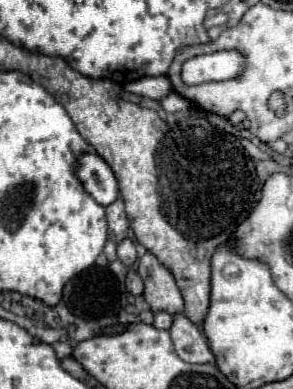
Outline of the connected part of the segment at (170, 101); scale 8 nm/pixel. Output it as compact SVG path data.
M175 92L167 94L165 98L161 98L161 100L159 100L159 104L161 104L167 112L179 112L179 110L189 108L189 102L187 102L183 96L177 96Z

